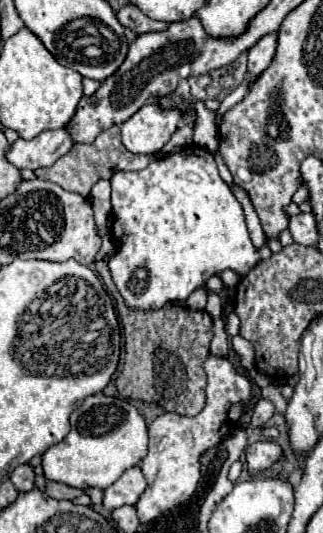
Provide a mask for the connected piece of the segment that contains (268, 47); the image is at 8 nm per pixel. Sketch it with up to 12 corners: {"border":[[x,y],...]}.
{"border":[[267,34],[249,50],[249,84],[271,64],[277,34]]}

